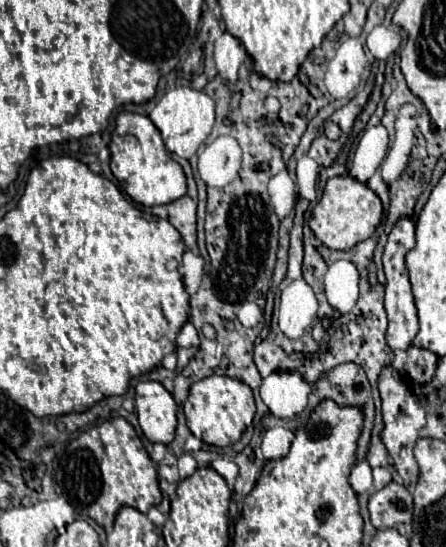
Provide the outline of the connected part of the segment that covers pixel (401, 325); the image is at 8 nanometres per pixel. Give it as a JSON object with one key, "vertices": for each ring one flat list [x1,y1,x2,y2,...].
{"vertices":[[403,216,397,220,393,226,385,250,383,250,383,270,387,276,385,284,385,310,389,318,389,328,387,328,387,344,391,350,407,350,407,346,413,342,419,324,417,324,417,310,413,302,413,292,411,292,411,282,409,282,409,270,405,266,405,254,415,246,415,224,409,216]]}

